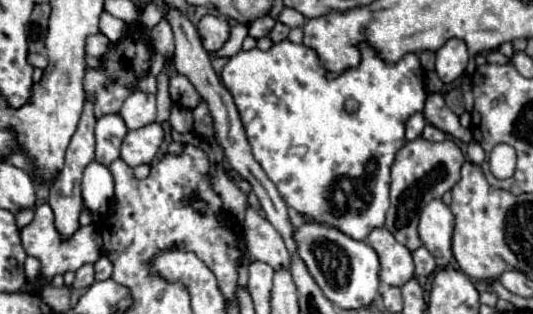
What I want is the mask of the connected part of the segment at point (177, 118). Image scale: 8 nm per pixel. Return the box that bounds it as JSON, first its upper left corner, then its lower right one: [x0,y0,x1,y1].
[169,105,193,133]

